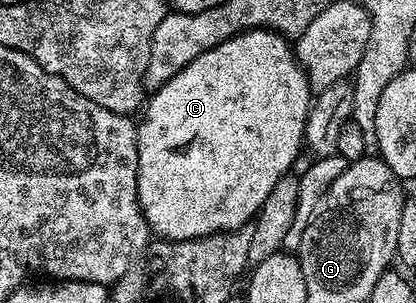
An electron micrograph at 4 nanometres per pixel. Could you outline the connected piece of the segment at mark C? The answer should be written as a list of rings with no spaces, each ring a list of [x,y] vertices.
[[[252,29],[242,31],[234,35],[232,39],[221,41],[213,49],[201,53],[185,69],[181,69],[165,85],[161,85],[154,92],[155,95],[146,100],[145,112],[147,116],[143,124],[138,124],[139,144],[137,145],[137,193],[139,204],[143,210],[143,216],[147,226],[160,240],[170,241],[172,239],[200,239],[206,235],[217,235],[220,231],[238,231],[240,227],[248,226],[256,218],[259,210],[265,205],[265,199],[272,193],[274,185],[283,175],[292,170],[291,162],[299,155],[299,150],[304,150],[303,134],[307,124],[307,114],[311,108],[313,92],[307,74],[303,72],[303,66],[299,64],[292,44],[284,36],[278,35],[270,29]]]

